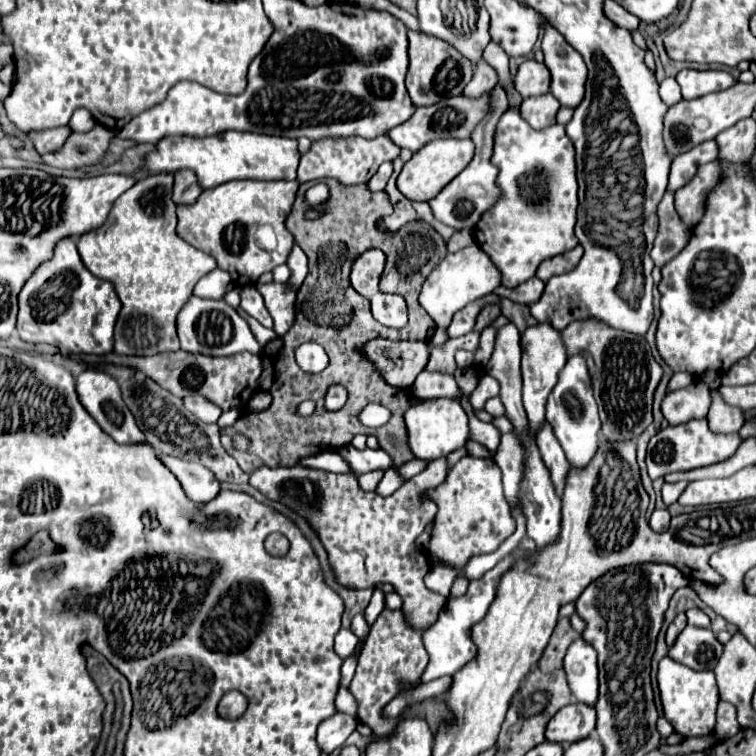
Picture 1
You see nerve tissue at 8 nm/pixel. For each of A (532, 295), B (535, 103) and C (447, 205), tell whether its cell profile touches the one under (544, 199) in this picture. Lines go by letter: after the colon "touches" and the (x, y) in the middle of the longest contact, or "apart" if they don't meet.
A: touches (519, 283)
B: touches (529, 124)
C: touches (494, 166)

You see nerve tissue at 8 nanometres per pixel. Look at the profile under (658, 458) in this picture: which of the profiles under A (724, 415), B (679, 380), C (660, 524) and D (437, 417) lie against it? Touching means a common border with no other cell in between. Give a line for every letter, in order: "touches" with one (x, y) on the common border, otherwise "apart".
A: touches (718, 431)
B: apart
C: apart
D: apart

